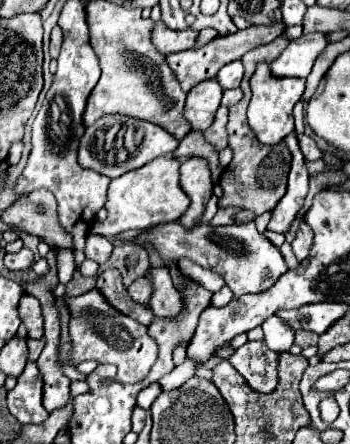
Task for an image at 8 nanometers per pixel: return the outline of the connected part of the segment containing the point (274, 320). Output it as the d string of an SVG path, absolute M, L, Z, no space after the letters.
M271 316L263 322L263 334L267 348L275 352L287 352L295 342L295 330L289 328L289 324L285 324L279 316Z

